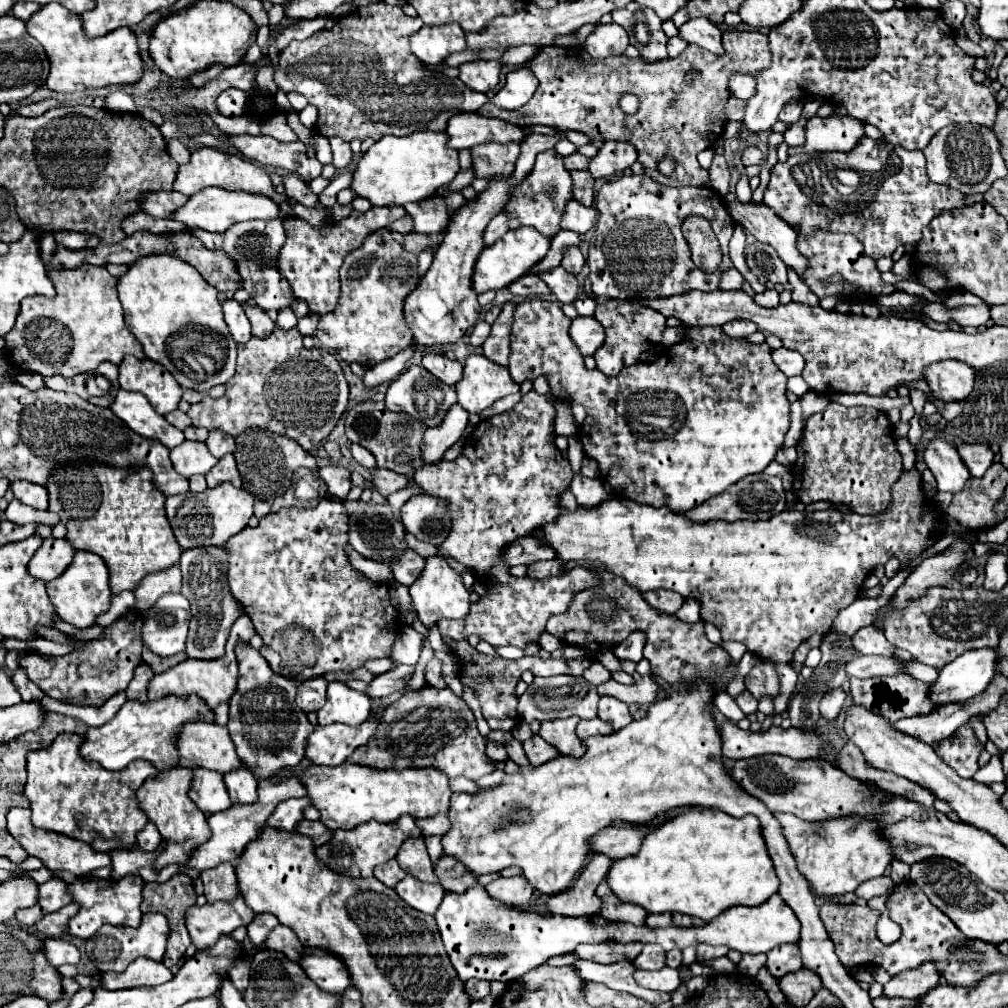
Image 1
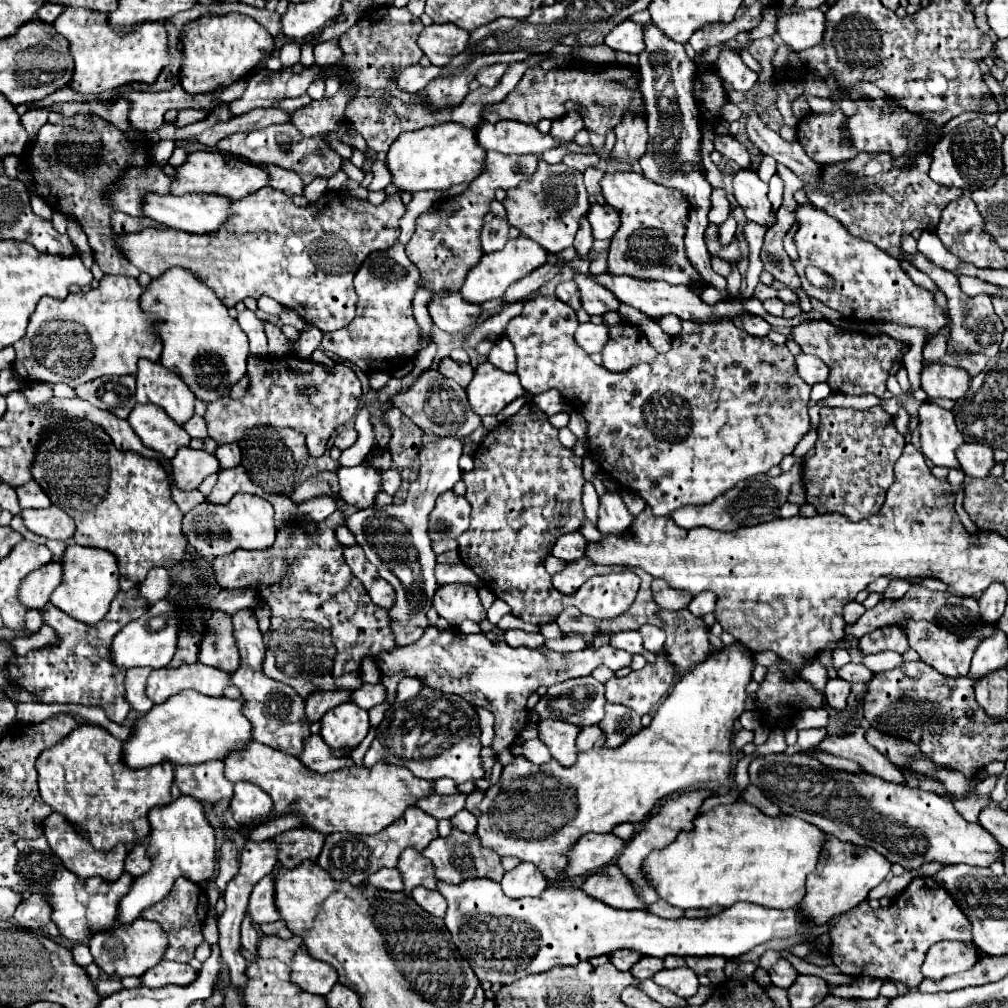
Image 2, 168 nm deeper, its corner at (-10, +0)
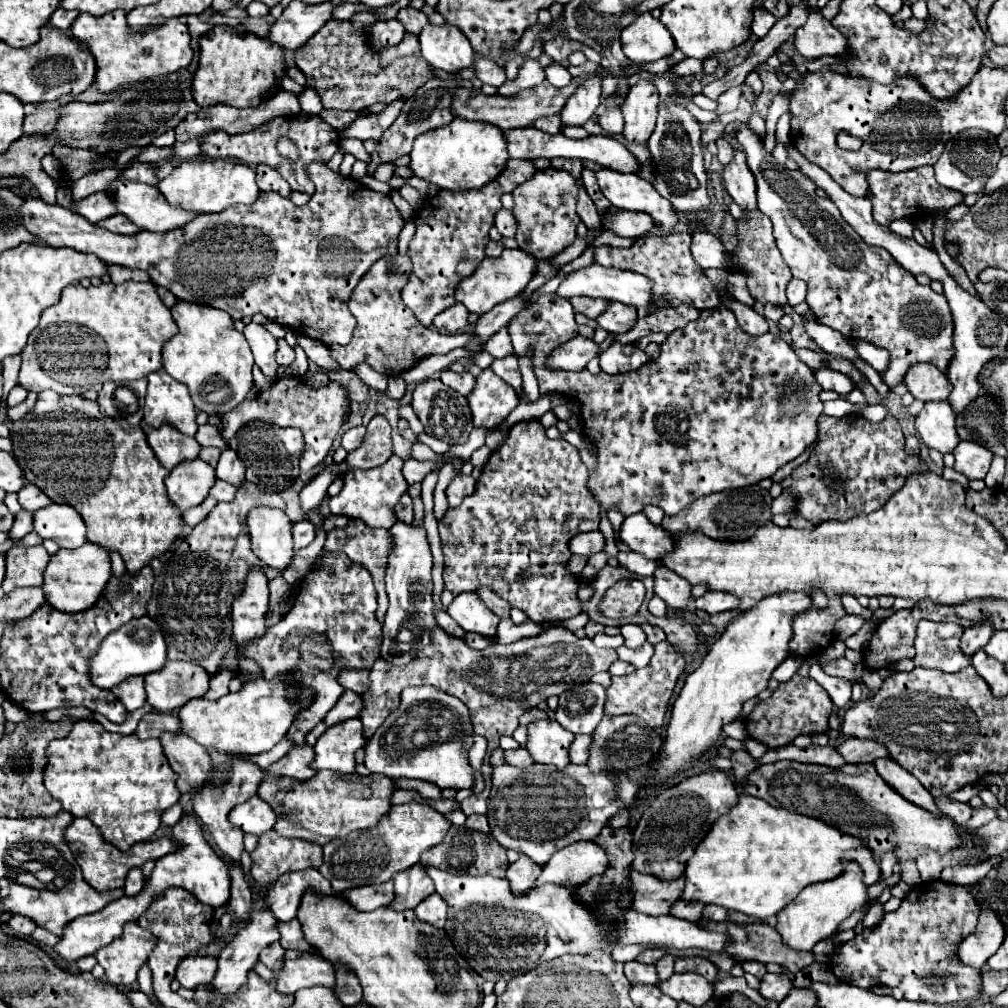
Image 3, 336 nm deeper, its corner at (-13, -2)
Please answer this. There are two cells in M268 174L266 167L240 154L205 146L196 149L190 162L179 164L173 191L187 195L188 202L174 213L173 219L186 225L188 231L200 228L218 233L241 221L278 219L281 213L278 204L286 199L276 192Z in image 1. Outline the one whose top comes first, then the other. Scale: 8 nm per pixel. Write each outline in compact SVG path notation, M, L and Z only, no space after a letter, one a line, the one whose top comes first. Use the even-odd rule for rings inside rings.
M203 146L191 153L190 162L179 164L177 177L173 183L173 191L187 195L190 198L191 195L202 192L202 189L206 187L215 186L227 191L263 193L272 198L276 204L286 201L284 196L276 192L268 174L269 171L266 167L262 167L240 154L233 155L220 149Z
M211 186L202 189L188 198L186 205L182 206L173 219L187 226L187 230L200 228L206 231L222 233L234 223L249 220L272 221L280 218L280 207L275 201L263 193L247 191L227 191L226 189Z

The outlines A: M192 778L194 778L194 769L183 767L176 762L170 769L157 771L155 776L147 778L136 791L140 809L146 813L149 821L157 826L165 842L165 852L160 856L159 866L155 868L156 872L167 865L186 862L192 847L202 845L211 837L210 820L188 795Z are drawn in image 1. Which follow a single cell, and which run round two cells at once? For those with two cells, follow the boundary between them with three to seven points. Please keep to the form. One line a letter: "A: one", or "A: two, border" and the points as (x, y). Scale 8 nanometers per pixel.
A: one

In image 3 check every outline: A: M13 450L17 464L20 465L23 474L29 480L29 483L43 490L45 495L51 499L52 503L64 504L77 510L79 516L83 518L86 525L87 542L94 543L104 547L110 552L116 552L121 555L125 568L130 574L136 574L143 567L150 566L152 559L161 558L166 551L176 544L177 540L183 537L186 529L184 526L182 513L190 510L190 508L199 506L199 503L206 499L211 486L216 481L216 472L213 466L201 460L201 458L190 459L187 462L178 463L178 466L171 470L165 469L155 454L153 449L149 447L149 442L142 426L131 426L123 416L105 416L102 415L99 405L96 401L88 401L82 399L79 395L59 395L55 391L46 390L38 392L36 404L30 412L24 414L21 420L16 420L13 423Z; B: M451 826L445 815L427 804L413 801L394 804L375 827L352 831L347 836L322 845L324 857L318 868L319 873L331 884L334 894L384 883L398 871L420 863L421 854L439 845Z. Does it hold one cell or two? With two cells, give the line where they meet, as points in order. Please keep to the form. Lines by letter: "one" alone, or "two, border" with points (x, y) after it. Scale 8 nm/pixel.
A: two, border (170, 470), (164, 478), (165, 492), (171, 503), (181, 513)
B: one

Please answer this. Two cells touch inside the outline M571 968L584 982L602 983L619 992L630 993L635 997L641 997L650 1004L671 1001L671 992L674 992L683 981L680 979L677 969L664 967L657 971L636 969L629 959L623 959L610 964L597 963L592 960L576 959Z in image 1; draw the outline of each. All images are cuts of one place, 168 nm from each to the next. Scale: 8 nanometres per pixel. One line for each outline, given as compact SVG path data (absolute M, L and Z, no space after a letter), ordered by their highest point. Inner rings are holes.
M578 958L571 968L584 982L602 983L615 991L641 997L650 1004L671 1001L671 994L668 994L668 992L658 992L638 986L633 977L636 967L629 959L603 964Z
M666 966L657 971L636 969L633 977L642 988L671 994L683 983L678 973L677 969Z

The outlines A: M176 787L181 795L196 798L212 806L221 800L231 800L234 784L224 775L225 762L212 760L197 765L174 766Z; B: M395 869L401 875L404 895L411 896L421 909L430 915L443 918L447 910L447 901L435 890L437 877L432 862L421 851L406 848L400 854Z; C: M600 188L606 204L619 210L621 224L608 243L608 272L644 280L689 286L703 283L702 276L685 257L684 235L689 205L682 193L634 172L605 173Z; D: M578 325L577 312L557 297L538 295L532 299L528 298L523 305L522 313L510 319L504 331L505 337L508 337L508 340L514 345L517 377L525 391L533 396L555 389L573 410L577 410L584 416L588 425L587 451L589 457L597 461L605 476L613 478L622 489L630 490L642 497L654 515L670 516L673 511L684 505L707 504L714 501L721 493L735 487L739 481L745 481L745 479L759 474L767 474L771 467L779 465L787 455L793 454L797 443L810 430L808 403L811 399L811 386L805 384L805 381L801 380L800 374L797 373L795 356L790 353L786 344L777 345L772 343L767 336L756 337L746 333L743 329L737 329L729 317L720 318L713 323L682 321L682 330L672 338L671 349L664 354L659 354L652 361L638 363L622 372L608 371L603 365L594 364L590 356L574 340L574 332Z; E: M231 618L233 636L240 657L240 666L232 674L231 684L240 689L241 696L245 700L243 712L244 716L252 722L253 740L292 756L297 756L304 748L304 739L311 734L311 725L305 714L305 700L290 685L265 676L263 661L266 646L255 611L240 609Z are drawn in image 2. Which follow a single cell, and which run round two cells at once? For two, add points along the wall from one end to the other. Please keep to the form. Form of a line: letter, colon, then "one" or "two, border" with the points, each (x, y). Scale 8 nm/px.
A: one
B: two, border (434, 890), (419, 885), (411, 892), (411, 895)
C: one
D: one
E: one

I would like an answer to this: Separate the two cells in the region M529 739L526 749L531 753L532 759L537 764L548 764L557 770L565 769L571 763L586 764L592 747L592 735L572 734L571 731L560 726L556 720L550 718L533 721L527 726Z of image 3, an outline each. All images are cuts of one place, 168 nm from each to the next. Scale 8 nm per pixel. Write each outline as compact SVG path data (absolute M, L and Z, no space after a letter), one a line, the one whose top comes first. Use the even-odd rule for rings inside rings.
M550 718L533 721L527 726L529 739L526 749L537 764L548 764L557 770L571 764L568 748L575 734Z
M577 734L575 740L572 740L571 746L568 748L568 757L571 763L586 764L590 749L592 747L592 735Z

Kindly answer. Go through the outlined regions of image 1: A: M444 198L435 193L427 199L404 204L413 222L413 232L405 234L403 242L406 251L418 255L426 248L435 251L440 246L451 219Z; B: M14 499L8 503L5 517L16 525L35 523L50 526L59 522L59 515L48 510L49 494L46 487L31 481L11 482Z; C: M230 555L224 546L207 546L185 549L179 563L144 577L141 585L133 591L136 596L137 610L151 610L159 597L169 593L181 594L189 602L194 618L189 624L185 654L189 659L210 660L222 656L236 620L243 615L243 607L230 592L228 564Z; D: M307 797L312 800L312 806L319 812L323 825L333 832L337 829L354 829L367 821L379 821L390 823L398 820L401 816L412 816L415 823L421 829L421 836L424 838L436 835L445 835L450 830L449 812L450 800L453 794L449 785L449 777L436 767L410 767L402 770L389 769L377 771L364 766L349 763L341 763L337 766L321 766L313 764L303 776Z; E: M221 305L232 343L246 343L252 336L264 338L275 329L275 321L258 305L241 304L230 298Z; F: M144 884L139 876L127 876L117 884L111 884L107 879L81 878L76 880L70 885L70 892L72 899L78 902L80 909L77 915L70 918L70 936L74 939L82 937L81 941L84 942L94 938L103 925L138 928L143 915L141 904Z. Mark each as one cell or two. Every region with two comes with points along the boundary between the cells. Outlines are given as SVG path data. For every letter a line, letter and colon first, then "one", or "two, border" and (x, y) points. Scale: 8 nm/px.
A: two, border (412, 232), (428, 236), (443, 232)
B: two, border (15, 498), (35, 508), (47, 510)
C: two, border (177, 564), (182, 578), (181, 593)
D: two, border (446, 815), (437, 814), (434, 816), (418, 817), (415, 820)
E: two, border (243, 304), (242, 308), (250, 323), (250, 332), (253, 335)
F: one

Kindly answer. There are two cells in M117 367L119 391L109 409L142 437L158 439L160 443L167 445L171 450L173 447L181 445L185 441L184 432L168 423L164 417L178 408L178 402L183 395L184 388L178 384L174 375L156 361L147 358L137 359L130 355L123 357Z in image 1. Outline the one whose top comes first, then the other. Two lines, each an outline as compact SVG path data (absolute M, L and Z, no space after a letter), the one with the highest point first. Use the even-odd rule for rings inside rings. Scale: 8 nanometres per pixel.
M127 355L117 367L119 388L142 393L156 413L164 416L178 408L184 388L163 365L151 359Z
M119 388L109 409L142 437L158 439L171 450L185 441L184 432L156 413L146 396L140 392L127 392Z

